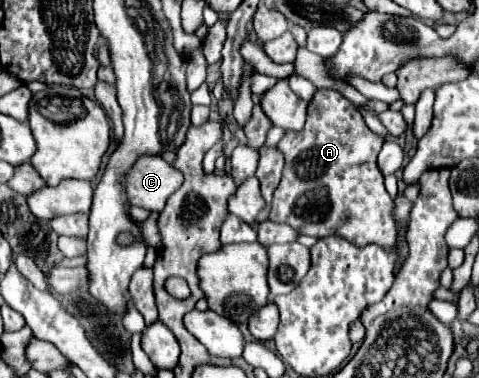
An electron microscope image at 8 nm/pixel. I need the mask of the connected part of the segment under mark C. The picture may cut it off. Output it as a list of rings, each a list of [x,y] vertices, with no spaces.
[[[141,157],[127,177],[127,195],[131,205],[159,213],[181,183],[181,171],[163,161],[163,157]]]

